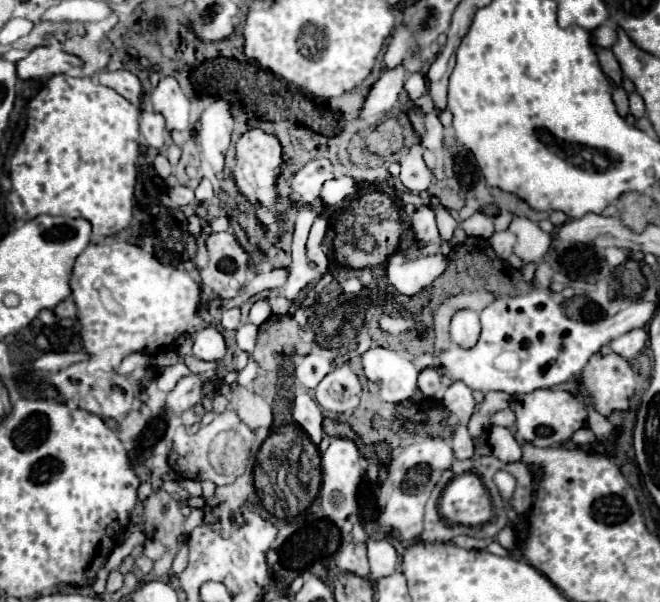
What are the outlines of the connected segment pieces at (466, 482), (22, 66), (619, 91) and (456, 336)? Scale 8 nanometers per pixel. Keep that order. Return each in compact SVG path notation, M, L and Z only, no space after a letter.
M471 472L453 476L441 494L439 508L447 520L465 526L483 526L493 518L491 496Z
M35 48L27 58L17 62L19 78L41 78L41 76L55 76L67 74L71 68L81 68L83 60L75 54L63 52L59 48Z
M617 86L617 88L613 90L613 102L615 102L617 112L619 112L621 116L627 116L627 114L629 114L629 106L627 106L627 92L625 92L621 86Z
M461 310L451 320L451 340L463 348L469 348L477 342L481 332L479 314L473 310Z

